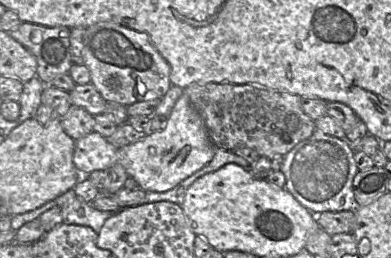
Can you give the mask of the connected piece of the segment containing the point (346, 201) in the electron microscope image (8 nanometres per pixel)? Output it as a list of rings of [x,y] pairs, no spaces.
[[[315,129],[309,138],[296,144],[283,156],[280,171],[285,176],[285,189],[312,214],[355,209],[352,182],[358,168],[354,151],[346,139]]]

